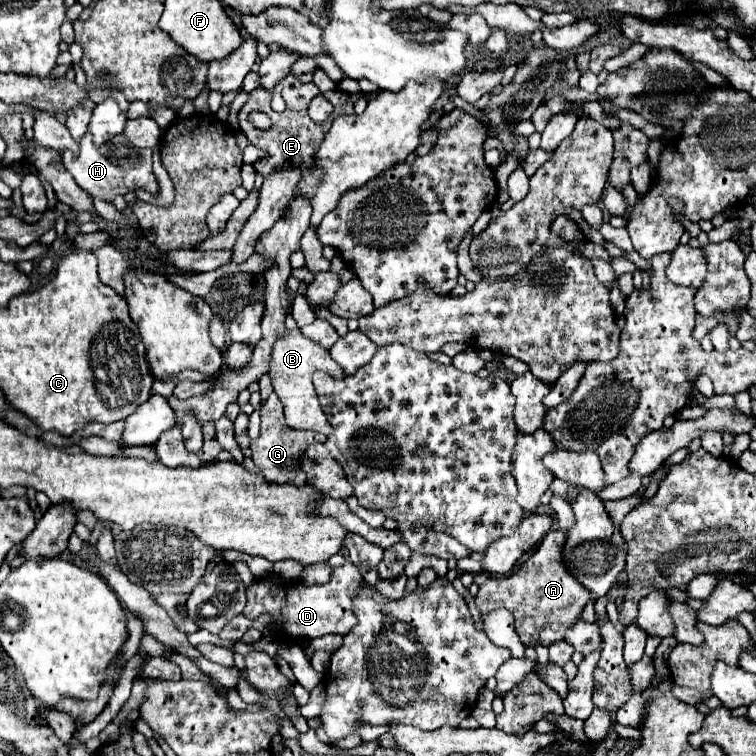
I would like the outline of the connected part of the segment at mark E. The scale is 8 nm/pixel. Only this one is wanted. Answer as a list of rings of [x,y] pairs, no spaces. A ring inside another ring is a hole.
[[[288,74],[286,78],[282,78],[276,88],[274,88],[286,102],[286,108],[284,112],[274,112],[272,106],[270,106],[270,92],[262,92],[262,90],[252,90],[250,92],[250,98],[248,102],[242,106],[242,110],[238,112],[238,124],[240,124],[240,130],[246,134],[246,138],[262,150],[262,158],[258,162],[254,162],[254,170],[266,178],[266,174],[272,174],[276,170],[286,170],[286,168],[296,168],[300,174],[312,174],[314,178],[320,178],[322,170],[316,166],[314,162],[314,154],[316,150],[320,148],[320,140],[324,138],[326,134],[326,126],[324,124],[318,124],[314,120],[310,120],[308,116],[308,104],[314,96],[320,94],[318,86],[314,86],[312,82],[308,84],[300,84],[296,76]],[[260,108],[262,112],[266,112],[270,118],[272,118],[272,128],[270,130],[256,130],[252,124],[248,124],[246,116]],[[318,126],[322,126],[322,136],[318,134]]]

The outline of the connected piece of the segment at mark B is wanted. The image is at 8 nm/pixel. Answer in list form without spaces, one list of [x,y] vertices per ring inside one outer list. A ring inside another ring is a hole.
[[[296,328],[292,332],[284,332],[278,334],[278,340],[272,348],[272,360],[270,360],[270,382],[274,392],[278,394],[280,402],[284,404],[284,416],[286,416],[286,424],[292,428],[302,428],[302,430],[314,430],[320,434],[330,436],[332,434],[332,426],[326,420],[326,414],[322,410],[322,404],[318,400],[318,394],[312,386],[312,374],[316,370],[324,370],[328,374],[332,374],[334,378],[342,378],[344,372],[340,370],[340,366],[330,358],[328,350],[324,350],[318,342],[312,342],[310,338],[304,338],[302,332]]]

